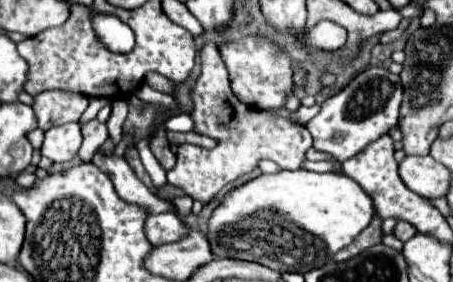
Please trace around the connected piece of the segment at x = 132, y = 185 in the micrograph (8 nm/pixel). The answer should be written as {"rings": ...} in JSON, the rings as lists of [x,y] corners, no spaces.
{"rings":[[[96,151],[92,163],[96,167],[100,167],[114,183],[118,195],[122,199],[126,199],[128,203],[138,203],[138,205],[144,205],[148,207],[151,215],[164,213],[164,209],[169,212],[173,212],[173,207],[168,201],[152,195],[146,185],[134,175],[134,171],[128,167],[126,159],[124,157],[116,157],[114,153],[106,155],[104,151]]]}

